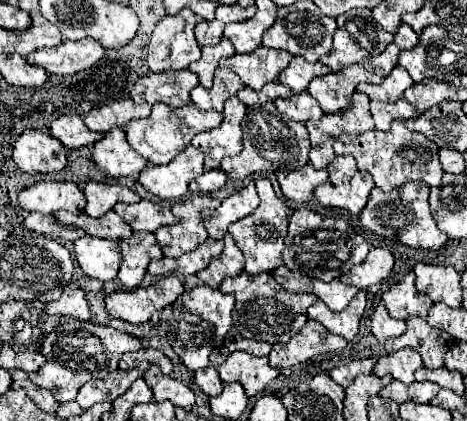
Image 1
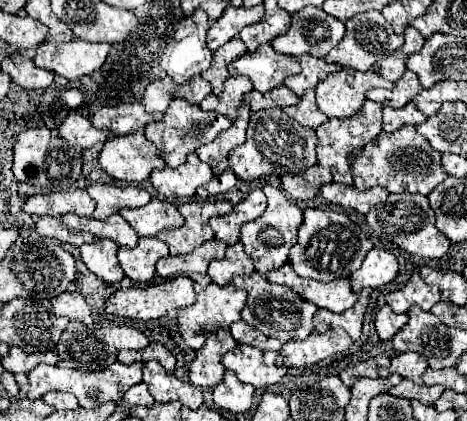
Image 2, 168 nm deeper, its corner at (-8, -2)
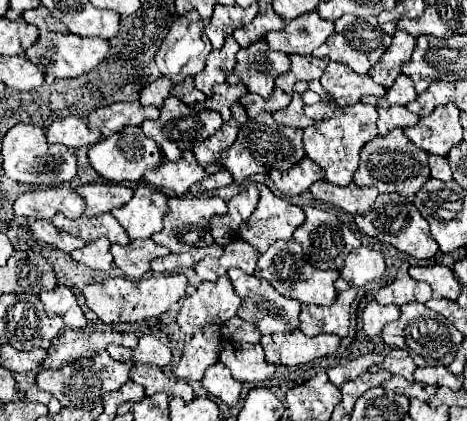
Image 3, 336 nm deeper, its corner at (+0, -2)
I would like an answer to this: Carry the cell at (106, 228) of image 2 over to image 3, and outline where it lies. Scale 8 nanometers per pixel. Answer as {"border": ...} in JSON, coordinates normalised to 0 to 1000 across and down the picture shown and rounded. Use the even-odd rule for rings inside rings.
{"border":[[[120,506],[111,530],[124,544],[146,549],[146,553],[180,568],[184,577],[206,572],[214,563],[227,563],[227,568],[236,568],[236,577],[253,577],[253,582],[274,582],[278,577],[266,539],[236,506],[223,506],[223,511],[210,511],[210,515],[176,511],[158,525],[146,520],[137,506]]]}

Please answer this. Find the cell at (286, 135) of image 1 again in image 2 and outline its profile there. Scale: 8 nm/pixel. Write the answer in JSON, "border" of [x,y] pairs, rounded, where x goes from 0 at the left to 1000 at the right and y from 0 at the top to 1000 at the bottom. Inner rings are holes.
{"border":[[[600,254],[548,264],[535,278],[531,316],[522,344],[497,354],[488,387],[510,425],[544,430],[561,416],[608,416],[608,411],[642,411],[668,392],[677,392],[677,316],[672,306],[642,302],[638,287],[625,287]]]}

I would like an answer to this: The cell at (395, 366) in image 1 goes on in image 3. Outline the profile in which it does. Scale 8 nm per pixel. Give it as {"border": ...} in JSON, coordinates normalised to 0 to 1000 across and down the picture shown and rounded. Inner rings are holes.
{"border":[[[839,829],[839,834],[827,843],[818,872],[822,872],[827,881],[835,881],[839,891],[861,891],[861,895],[869,895],[874,905],[887,905],[891,862],[882,857],[882,848],[878,848],[865,829]]]}

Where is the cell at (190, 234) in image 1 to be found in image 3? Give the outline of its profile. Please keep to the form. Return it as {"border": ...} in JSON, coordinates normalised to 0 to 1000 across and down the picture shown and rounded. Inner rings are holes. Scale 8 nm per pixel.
{"border":[[[368,468],[368,473],[360,473],[360,492],[364,492],[364,506],[360,506],[360,515],[351,515],[351,544],[343,553],[325,558],[330,577],[360,587],[368,601],[398,601],[398,596],[458,577],[450,544],[445,544],[445,525],[458,511],[484,506],[484,482],[471,468],[445,468],[445,473]]]}

